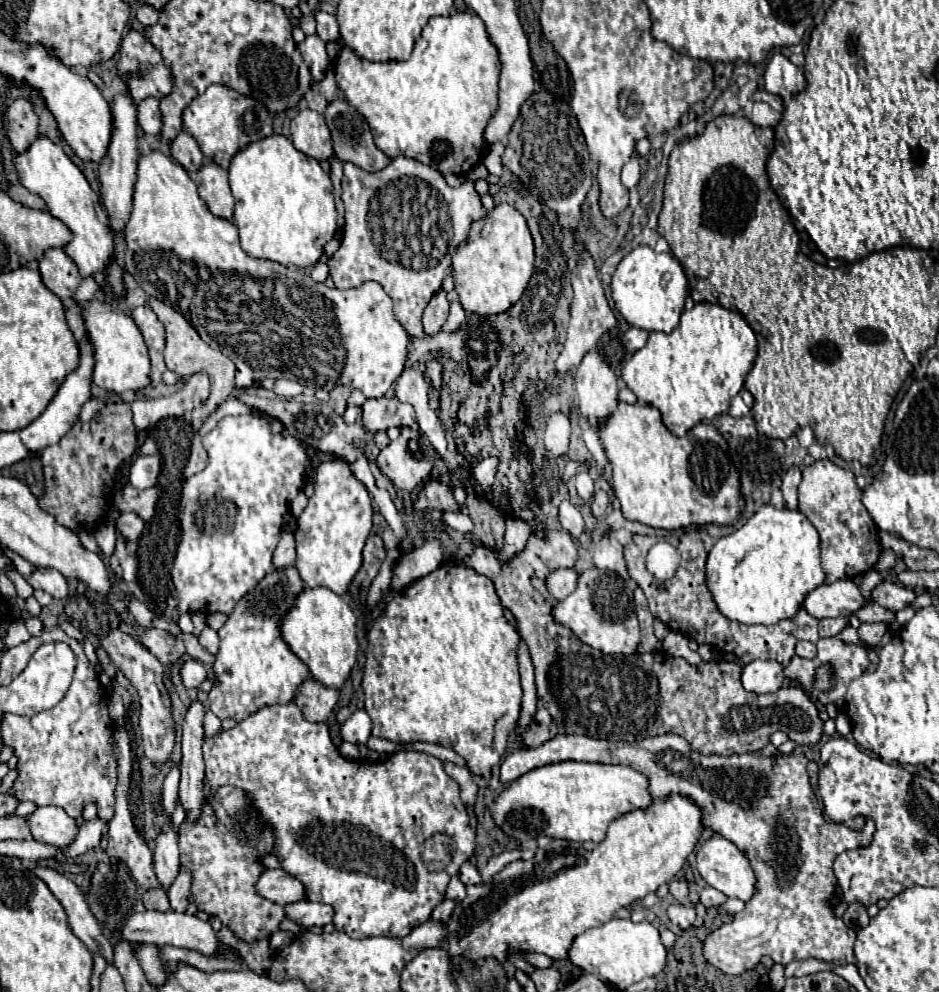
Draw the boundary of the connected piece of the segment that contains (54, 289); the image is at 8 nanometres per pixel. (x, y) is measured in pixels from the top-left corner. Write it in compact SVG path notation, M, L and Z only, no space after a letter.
M63 249L45 251L43 259L39 261L39 271L45 287L51 293L55 293L61 301L71 299L81 283L77 265L71 261L71 257Z

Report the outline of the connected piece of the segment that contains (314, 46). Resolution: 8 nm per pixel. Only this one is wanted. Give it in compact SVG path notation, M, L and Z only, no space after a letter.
M311 35L299 45L299 51L301 51L303 61L307 63L307 67L311 71L313 83L319 83L325 77L325 71L327 71L327 65L329 65L325 43L317 35Z

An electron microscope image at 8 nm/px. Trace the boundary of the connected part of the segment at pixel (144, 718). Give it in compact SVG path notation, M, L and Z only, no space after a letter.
M111 629L103 639L101 639L103 649L109 653L111 663L115 665L115 669L119 669L129 681L131 685L137 689L139 693L139 703L141 703L141 717L139 717L139 727L141 727L141 737L143 737L143 747L145 747L145 755L159 767L163 765L175 745L175 721L173 717L169 717L169 697L163 685L163 673L165 667L161 665L161 661L151 655L149 651L145 651L145 647L141 647L133 637L121 633L119 629Z

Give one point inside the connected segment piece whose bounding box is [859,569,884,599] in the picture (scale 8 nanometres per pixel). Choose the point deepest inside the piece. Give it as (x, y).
(870, 581)

